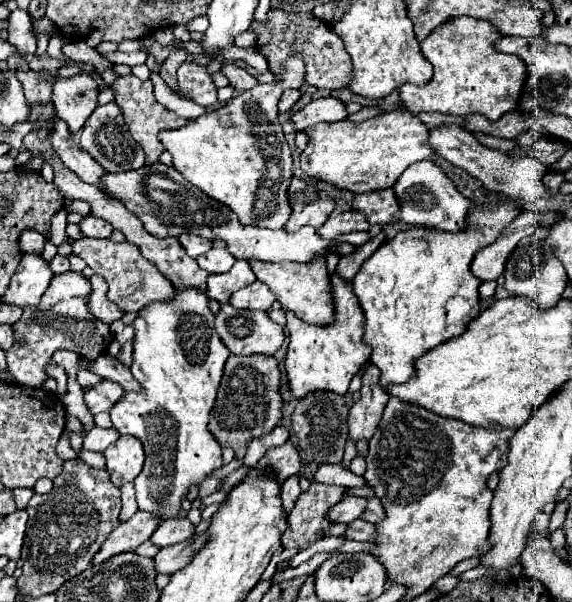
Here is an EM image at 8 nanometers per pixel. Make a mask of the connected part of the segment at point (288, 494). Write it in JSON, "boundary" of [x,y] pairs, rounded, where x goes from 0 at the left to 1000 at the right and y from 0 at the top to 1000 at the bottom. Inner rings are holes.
{"boundary":[[[516,787],[512,794],[505,794],[502,801],[495,801],[495,814],[491,814],[491,827],[495,827],[495,847],[498,847],[498,854],[512,844],[512,837],[516,837],[516,831],[523,827],[523,821],[526,821],[526,814],[523,814],[523,787]]]}

